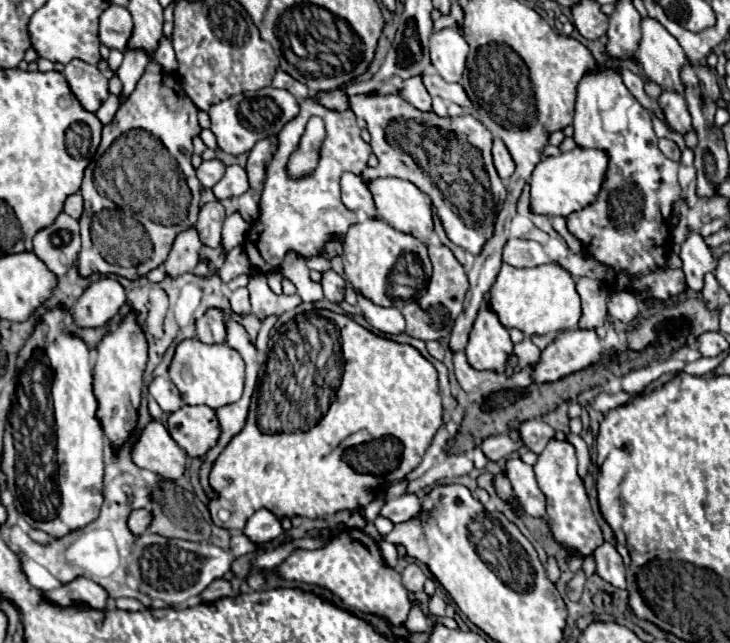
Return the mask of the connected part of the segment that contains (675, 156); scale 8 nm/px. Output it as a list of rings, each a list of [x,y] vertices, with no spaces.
[[[660,138],[658,140],[658,146],[659,146],[659,149],[662,151],[662,153],[667,158],[670,158],[671,160],[674,160],[676,162],[680,161],[681,151],[675,142],[673,142],[668,138]]]

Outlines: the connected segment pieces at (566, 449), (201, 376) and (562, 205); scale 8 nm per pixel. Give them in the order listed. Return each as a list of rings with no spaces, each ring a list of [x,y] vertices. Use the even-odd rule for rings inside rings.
[[[552,438],[536,462],[536,480],[546,496],[546,520],[554,540],[568,550],[570,556],[588,556],[596,546],[604,542],[600,527],[592,516],[588,496],[584,492],[584,482],[576,472],[576,452],[566,440]]]
[[[198,338],[184,340],[176,346],[168,374],[180,390],[184,404],[206,404],[210,408],[220,408],[236,402],[244,390],[244,360],[228,344],[204,344]]]
[[[576,146],[574,150],[564,152],[560,156],[540,160],[532,172],[530,182],[532,212],[546,216],[568,216],[576,210],[582,210],[584,206],[590,206],[592,202],[596,202],[596,196],[602,190],[606,172],[608,172],[608,154],[598,148]]]

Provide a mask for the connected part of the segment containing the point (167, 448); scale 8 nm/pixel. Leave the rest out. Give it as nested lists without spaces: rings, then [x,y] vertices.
[[[150,420],[142,428],[130,454],[136,466],[152,470],[168,480],[176,480],[184,474],[186,456],[182,448],[172,440],[166,426],[156,420]]]

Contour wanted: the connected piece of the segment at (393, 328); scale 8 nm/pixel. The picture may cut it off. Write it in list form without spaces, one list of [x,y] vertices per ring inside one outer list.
[[[362,294],[358,296],[358,310],[362,312],[362,316],[368,320],[368,324],[384,334],[398,334],[404,332],[404,316],[400,310],[396,310],[396,306],[384,308],[384,306],[376,306],[372,302],[368,302],[368,298],[364,298]]]

